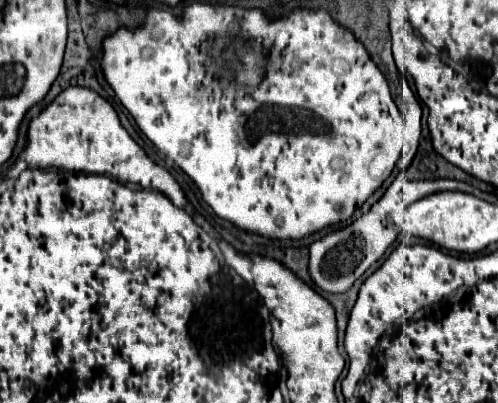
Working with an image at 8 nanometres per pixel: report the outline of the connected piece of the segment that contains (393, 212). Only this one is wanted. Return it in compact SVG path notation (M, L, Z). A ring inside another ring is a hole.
M400 172L400 176L390 184L390 188L384 192L384 196L372 206L372 210L364 216L360 216L358 220L354 220L352 224L348 224L346 228L328 234L326 238L314 242L310 246L310 260L308 260L308 272L312 282L330 294L342 294L346 290L352 288L352 284L376 262L384 256L384 252L396 242L402 226L404 226L404 212L406 208L430 194L436 192L446 192L446 190L460 190L466 194L478 194L480 192L466 184L466 182L458 182L458 180L418 180L418 182L408 182L404 180L404 172Z

